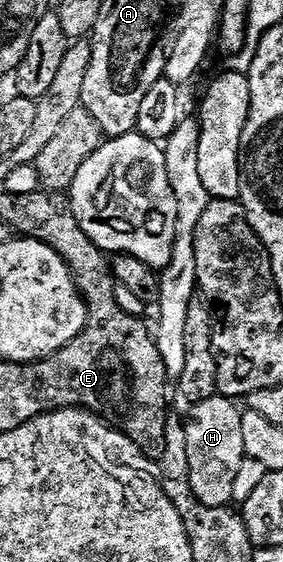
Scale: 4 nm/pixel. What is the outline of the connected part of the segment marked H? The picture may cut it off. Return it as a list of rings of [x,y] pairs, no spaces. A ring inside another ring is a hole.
[[[216,395],[205,402],[194,405],[190,409],[191,417],[186,417],[187,437],[189,438],[189,482],[193,486],[193,494],[205,506],[214,508],[228,507],[233,501],[233,481],[237,478],[237,470],[241,470],[241,462],[245,459],[245,437],[241,435],[241,418],[243,412],[234,399]]]

